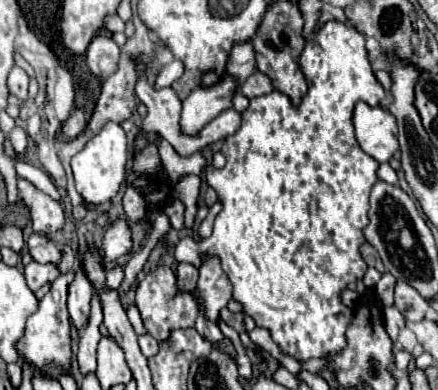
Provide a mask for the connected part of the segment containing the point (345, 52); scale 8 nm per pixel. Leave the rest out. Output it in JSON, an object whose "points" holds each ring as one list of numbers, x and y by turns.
{"points":[[328,21,320,29,318,37,314,41,306,43,306,47,304,47,304,51,300,55,298,65,300,65,302,75,306,77,306,83,308,83,308,93,302,97,300,105,292,105,290,99,279,91,273,91,270,95,262,95,262,97,254,97,250,101,248,109,242,113,242,127,234,135,224,139,222,153,226,157,226,165,222,169,210,169,210,165,204,169,206,183,218,193,218,199,222,203,222,209,220,209,220,213,214,219,214,231,212,231,210,237,198,239,194,243,186,243,186,237,182,237,180,243,176,245,176,253,174,253,178,263,190,263,194,267,200,267,204,257,218,257,220,263,222,263,224,273,228,275,228,279,230,279,230,283,234,287,232,299,242,305,242,313,250,315,258,327,268,329,272,339,274,339,274,343,280,347,280,351,284,355,294,357,296,361,306,361,306,359,312,359,312,357,334,355,334,353,338,353,338,351,342,351,346,347,346,329,350,327,350,319,354,319,354,309,350,309,350,307,346,307,342,303,340,293,348,287,348,283,360,281,364,277,366,269,368,269,368,265,364,263,364,259,360,255,360,245,366,243,364,227,368,223,368,193,370,193,372,185,378,181,376,171,378,171,380,163,360,149,360,145,356,141,356,135,354,135,352,113,354,113,354,107,356,107,358,101,364,101,370,107,376,107,380,103,380,99,382,99,384,89,378,83,378,79,376,79,376,75,374,75,374,71,370,67,364,41,366,41,366,37,362,33,358,33,354,27,346,27,340,21]]}

